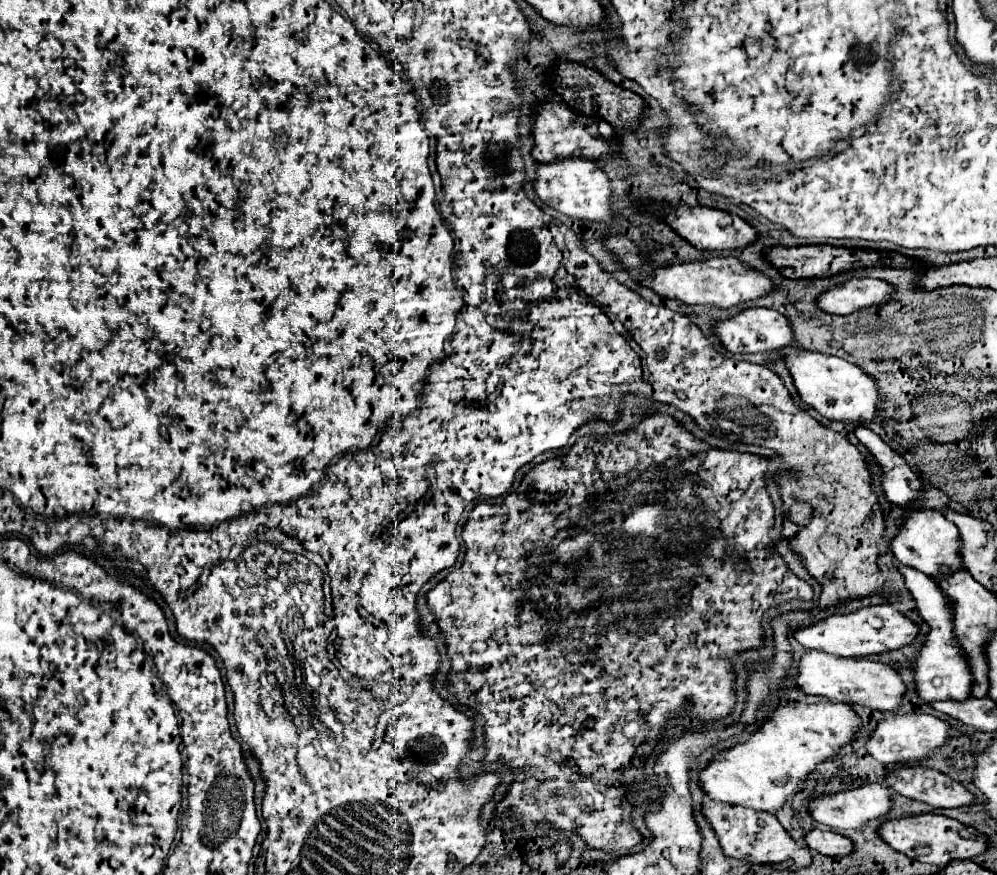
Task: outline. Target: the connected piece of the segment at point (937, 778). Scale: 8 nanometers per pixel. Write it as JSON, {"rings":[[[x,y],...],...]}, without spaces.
{"rings":[[[904,766],[890,770],[886,784],[906,798],[932,804],[934,808],[962,808],[974,800],[962,784],[932,768]]]}

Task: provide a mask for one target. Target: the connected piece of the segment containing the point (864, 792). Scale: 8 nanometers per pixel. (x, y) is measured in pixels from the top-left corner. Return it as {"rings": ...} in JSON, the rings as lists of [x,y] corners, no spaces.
{"rings":[[[866,784],[854,790],[842,790],[836,794],[820,794],[812,800],[808,800],[808,812],[810,816],[828,826],[830,830],[840,830],[840,828],[858,828],[864,826],[868,820],[874,820],[878,816],[884,816],[890,808],[890,800],[888,800],[888,788],[880,786],[880,784]]]}

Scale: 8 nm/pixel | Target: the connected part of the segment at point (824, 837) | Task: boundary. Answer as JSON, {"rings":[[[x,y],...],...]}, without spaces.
{"rings":[[[810,830],[804,840],[810,850],[824,856],[848,856],[848,852],[852,852],[852,842],[830,830]]]}

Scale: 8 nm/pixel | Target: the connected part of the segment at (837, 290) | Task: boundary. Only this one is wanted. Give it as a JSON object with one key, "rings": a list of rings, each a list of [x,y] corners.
{"rings":[[[850,278],[844,284],[832,286],[816,298],[820,310],[828,314],[852,314],[860,308],[884,302],[892,294],[892,288],[882,280],[872,278]]]}

